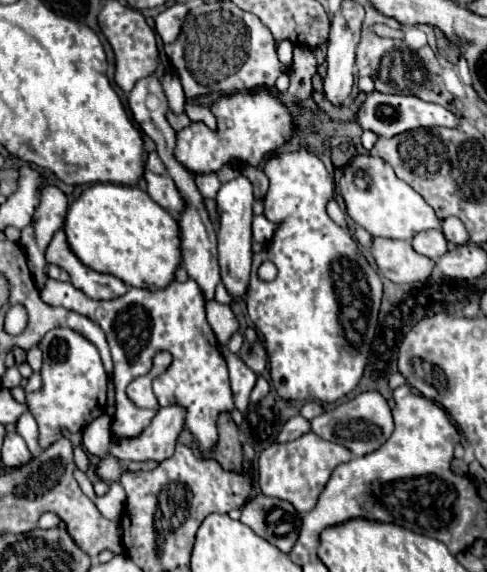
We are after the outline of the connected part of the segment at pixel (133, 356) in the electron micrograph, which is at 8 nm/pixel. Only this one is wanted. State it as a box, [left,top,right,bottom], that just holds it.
[41,278,233,456]

